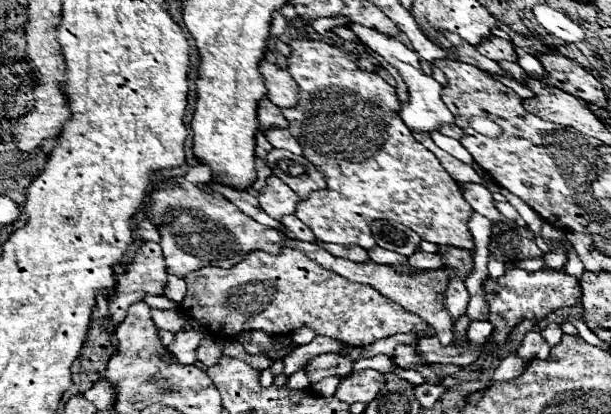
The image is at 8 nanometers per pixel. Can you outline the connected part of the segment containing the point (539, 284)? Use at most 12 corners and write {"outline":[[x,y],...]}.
{"outline":[[507,269],[485,279],[495,327],[503,343],[523,317],[541,319],[575,305],[579,281],[561,271]]}

